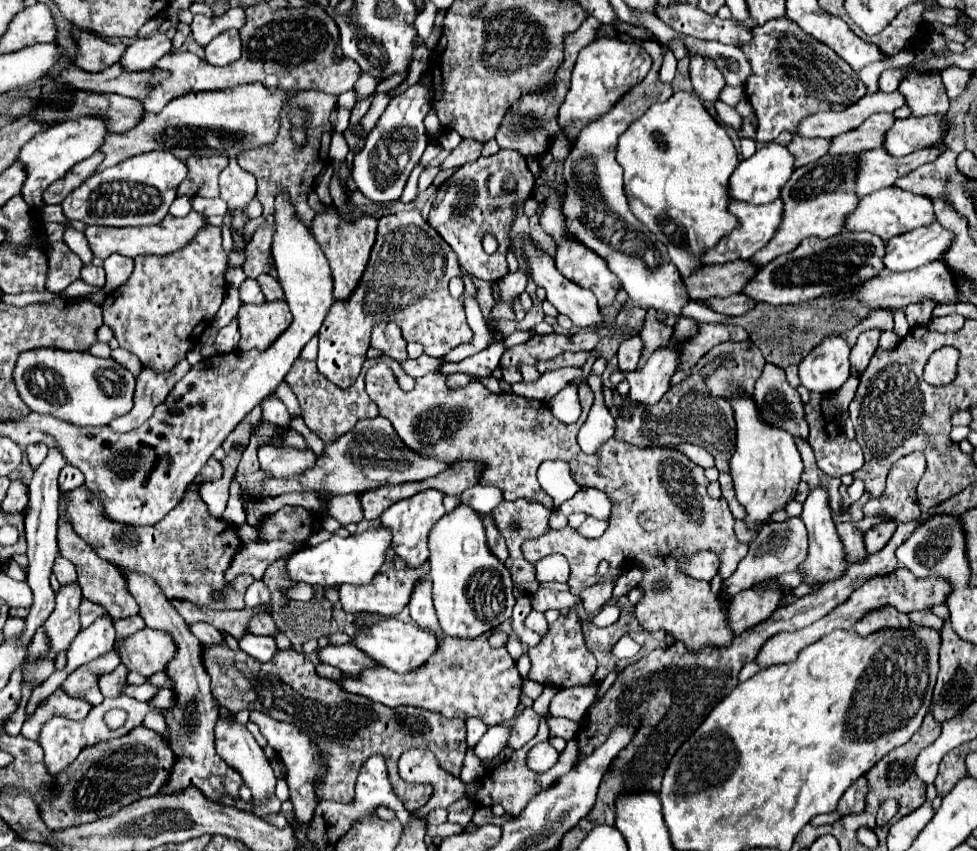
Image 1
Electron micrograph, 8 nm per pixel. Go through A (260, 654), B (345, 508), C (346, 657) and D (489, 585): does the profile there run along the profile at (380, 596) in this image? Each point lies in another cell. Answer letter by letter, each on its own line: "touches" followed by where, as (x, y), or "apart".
A: apart
B: apart
C: apart
D: touches (429, 567)

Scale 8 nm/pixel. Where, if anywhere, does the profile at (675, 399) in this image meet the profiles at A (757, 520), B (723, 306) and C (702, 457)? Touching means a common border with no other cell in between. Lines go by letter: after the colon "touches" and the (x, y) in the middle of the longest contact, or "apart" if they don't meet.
A: touches (730, 461)
B: apart
C: touches (701, 447)

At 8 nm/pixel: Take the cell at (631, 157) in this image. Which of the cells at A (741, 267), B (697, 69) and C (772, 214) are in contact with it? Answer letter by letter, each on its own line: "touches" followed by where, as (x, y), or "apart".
A: touches (692, 271)
B: touches (699, 96)
C: touches (724, 235)

